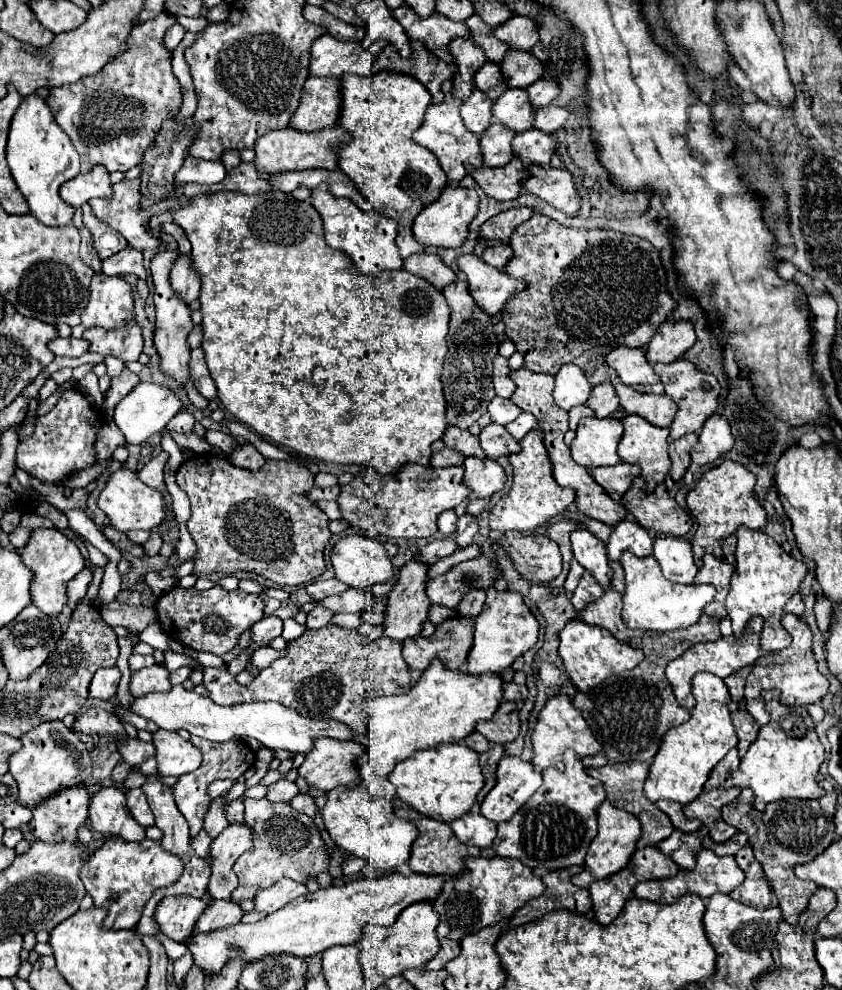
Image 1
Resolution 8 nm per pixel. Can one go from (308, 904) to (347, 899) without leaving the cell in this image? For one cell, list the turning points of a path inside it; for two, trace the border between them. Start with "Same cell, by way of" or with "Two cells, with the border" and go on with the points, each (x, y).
Same cell, by way of (327, 910)

